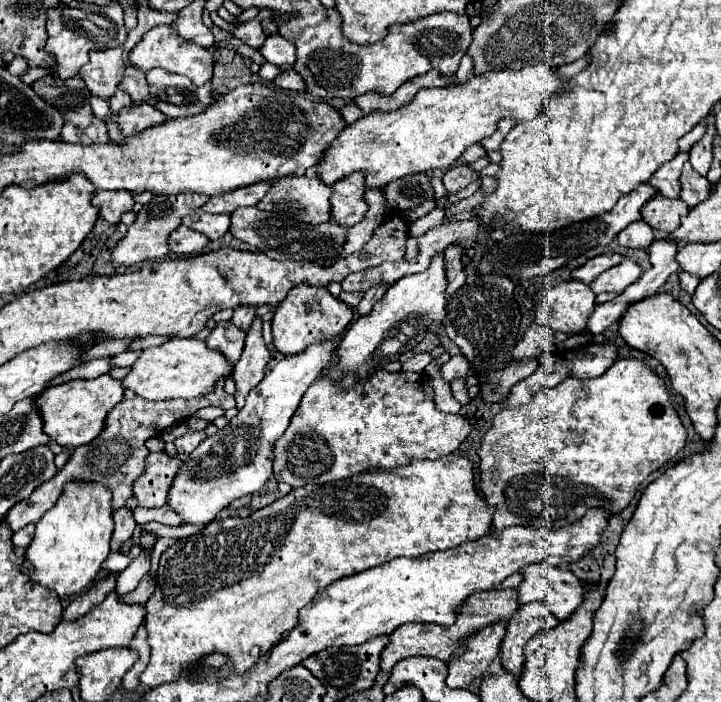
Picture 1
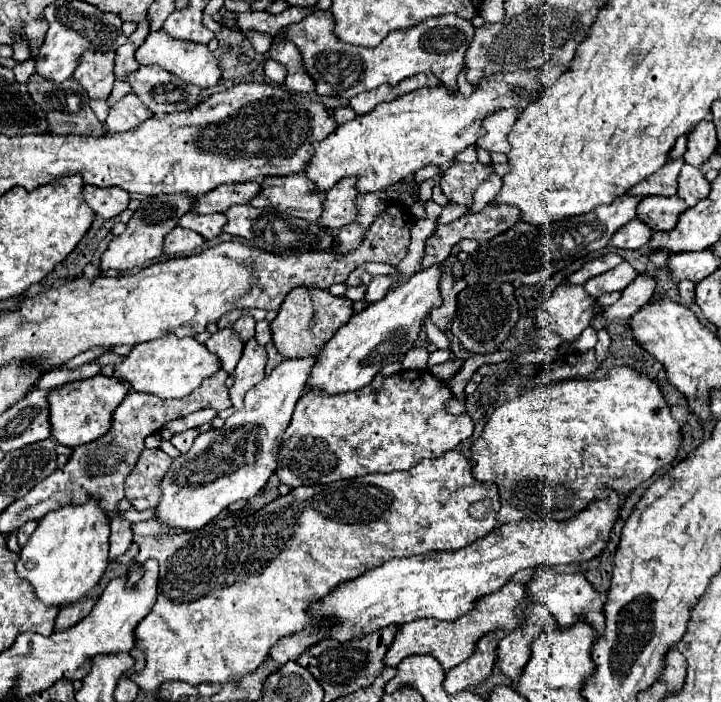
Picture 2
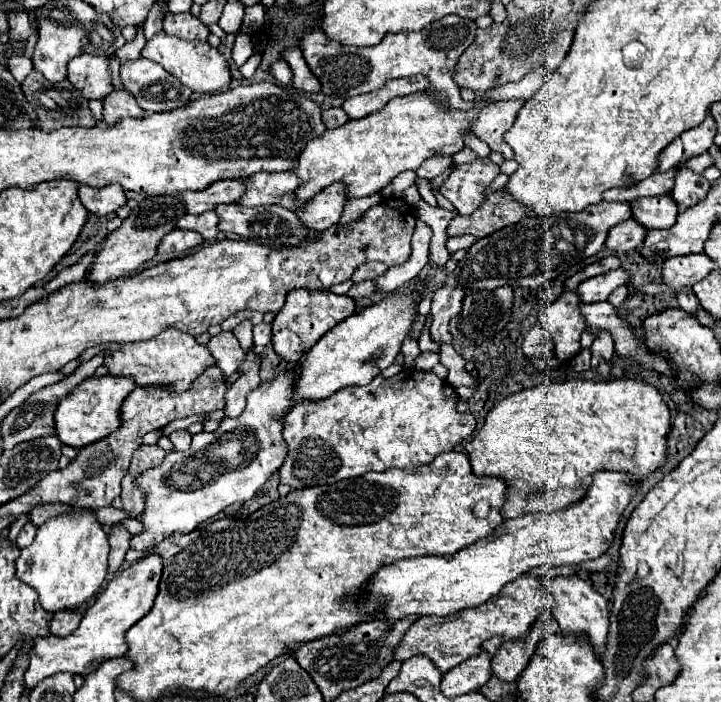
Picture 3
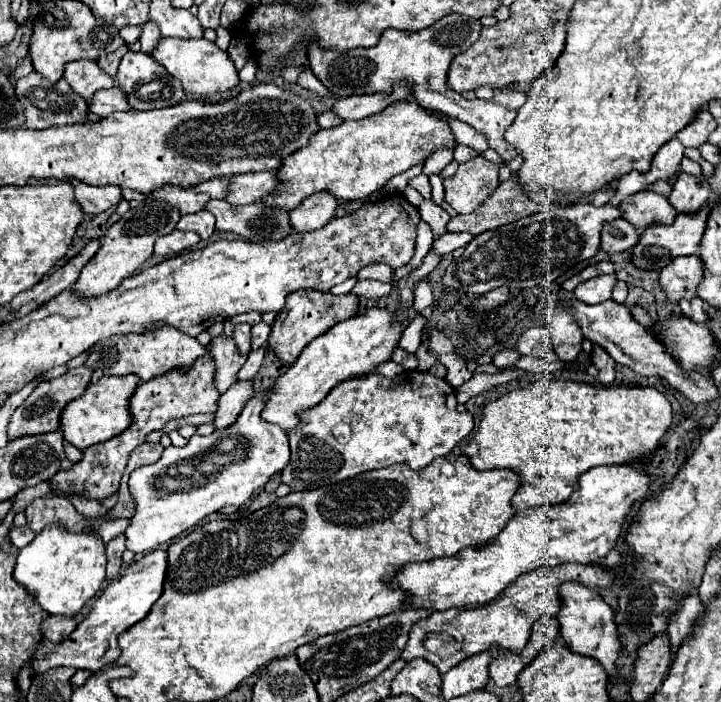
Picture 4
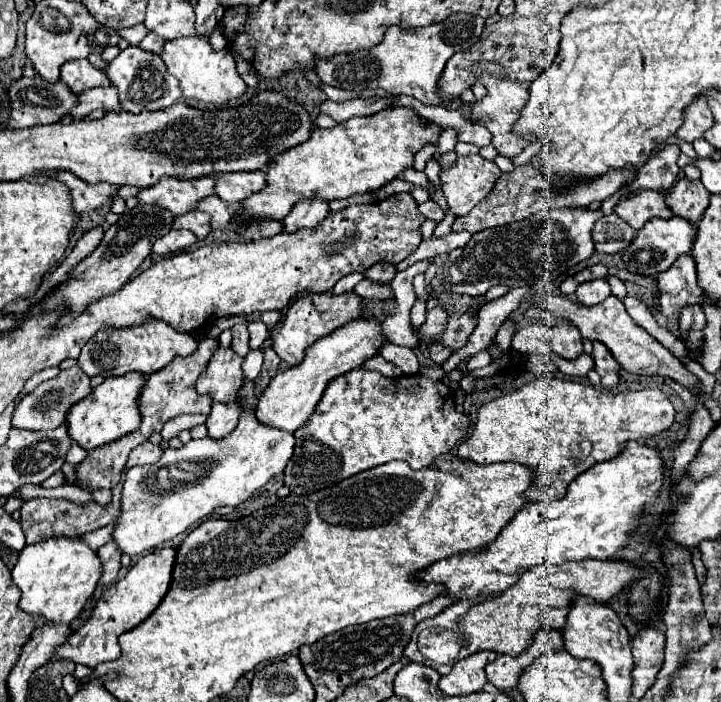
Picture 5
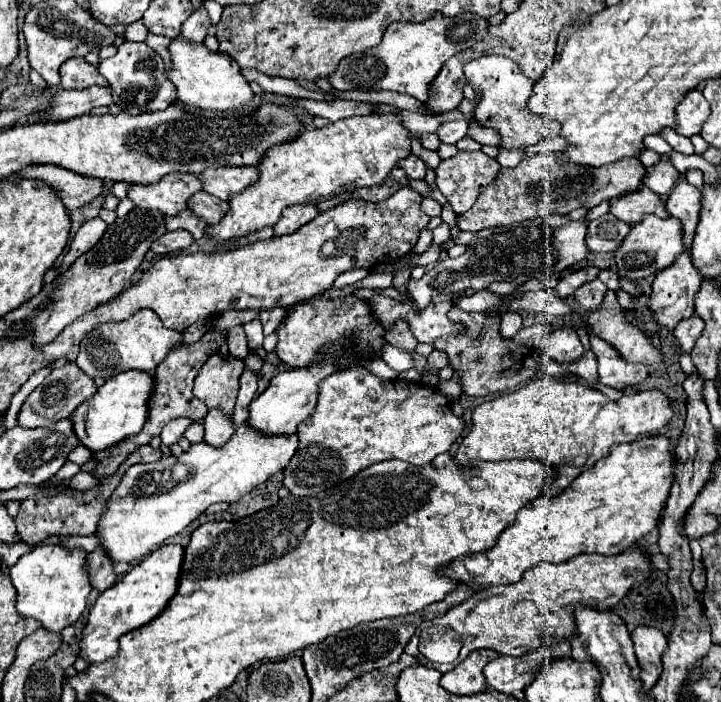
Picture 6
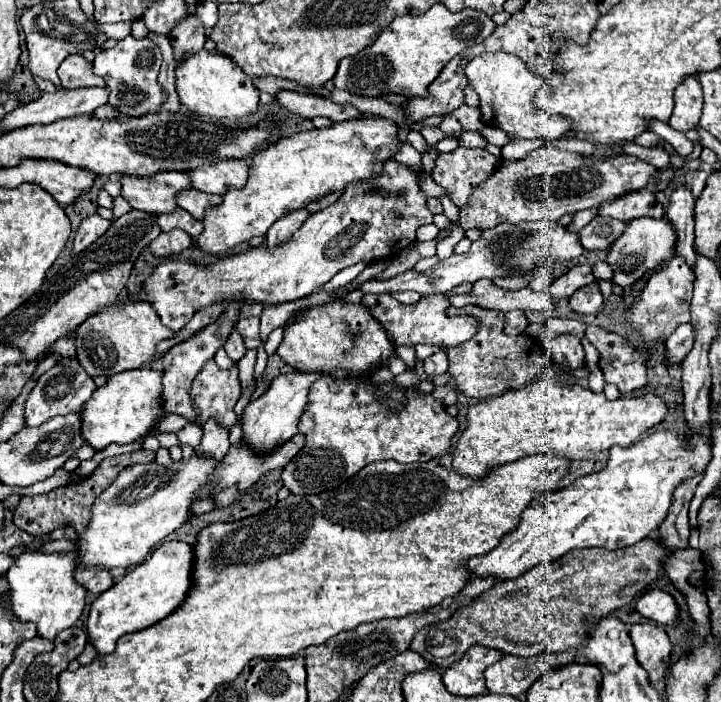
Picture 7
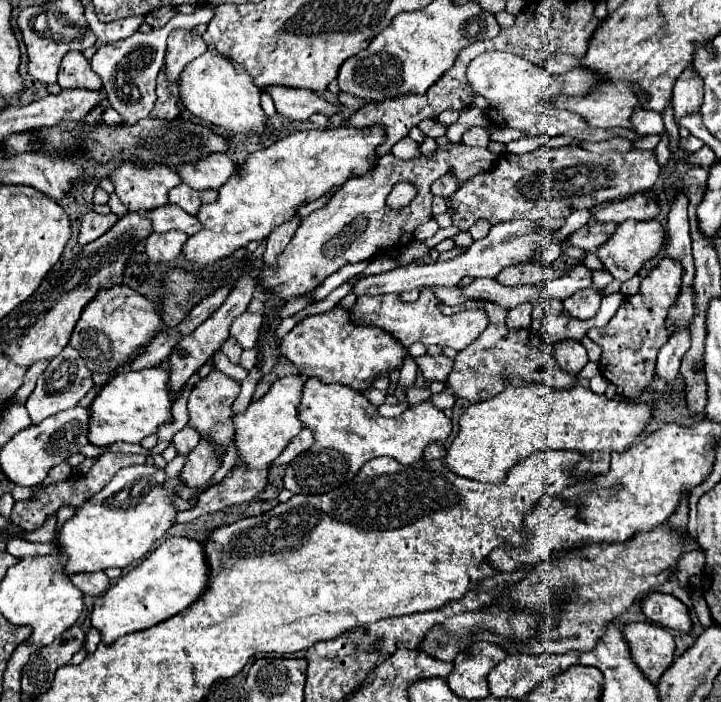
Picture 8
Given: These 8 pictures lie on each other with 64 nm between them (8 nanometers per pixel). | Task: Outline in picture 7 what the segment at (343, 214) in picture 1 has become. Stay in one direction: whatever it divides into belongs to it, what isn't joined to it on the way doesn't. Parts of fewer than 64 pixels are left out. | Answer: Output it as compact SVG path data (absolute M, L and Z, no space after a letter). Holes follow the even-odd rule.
M294 210L290 214L286 214L284 218L280 218L266 234L266 244L268 248L276 248L284 242L288 242L288 238L292 238L292 234L302 226L302 222L308 218L310 214L306 210Z

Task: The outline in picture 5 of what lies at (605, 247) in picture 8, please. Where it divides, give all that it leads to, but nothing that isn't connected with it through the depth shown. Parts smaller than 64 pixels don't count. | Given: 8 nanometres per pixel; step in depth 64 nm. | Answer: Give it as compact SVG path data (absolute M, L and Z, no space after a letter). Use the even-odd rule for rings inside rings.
M672 216L670 220L652 218L638 230L632 244L628 244L628 248L622 252L622 264L632 274L656 276L666 268L670 268L680 254L690 254L694 238L696 238L696 226L692 226L688 220L682 220L680 216Z

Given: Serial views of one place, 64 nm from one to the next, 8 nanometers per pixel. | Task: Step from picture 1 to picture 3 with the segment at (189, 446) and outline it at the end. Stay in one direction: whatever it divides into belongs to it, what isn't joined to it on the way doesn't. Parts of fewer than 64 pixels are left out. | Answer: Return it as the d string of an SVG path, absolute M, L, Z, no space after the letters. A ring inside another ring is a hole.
M178 430L178 432L172 432L172 434L170 434L170 440L172 440L172 444L174 444L176 450L188 450L190 438L192 438L192 436L190 436L186 430Z

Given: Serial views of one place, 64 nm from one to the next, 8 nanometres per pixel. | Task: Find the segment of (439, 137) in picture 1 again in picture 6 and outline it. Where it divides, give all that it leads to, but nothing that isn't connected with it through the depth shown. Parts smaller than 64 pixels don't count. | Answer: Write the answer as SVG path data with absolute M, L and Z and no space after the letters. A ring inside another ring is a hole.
M368 114L368 116L356 116L346 118L342 122L334 122L326 128L314 128L306 130L300 136L296 136L290 142L272 146L258 164L258 180L250 184L244 192L238 192L238 196L230 196L228 204L230 208L224 212L224 218L206 228L206 234L216 246L222 246L234 238L244 238L252 232L258 232L266 226L274 226L282 214L284 208L292 204L316 204L322 202L338 192L352 192L362 186L374 186L382 184L390 170L398 164L398 160L406 158L410 154L410 132L402 126L398 116L394 114Z

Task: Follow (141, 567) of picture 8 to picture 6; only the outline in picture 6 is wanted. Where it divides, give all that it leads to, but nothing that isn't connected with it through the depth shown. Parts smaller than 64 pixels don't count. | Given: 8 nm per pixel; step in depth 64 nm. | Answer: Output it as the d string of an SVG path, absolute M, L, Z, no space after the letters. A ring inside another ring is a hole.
M166 544L156 548L150 556L146 556L140 564L132 566L130 572L116 582L112 588L102 592L90 610L90 620L84 628L84 638L80 644L80 656L94 662L106 662L108 658L118 654L118 638L126 632L132 632L164 612L176 596L176 588L180 586L180 572L184 560L184 546Z

